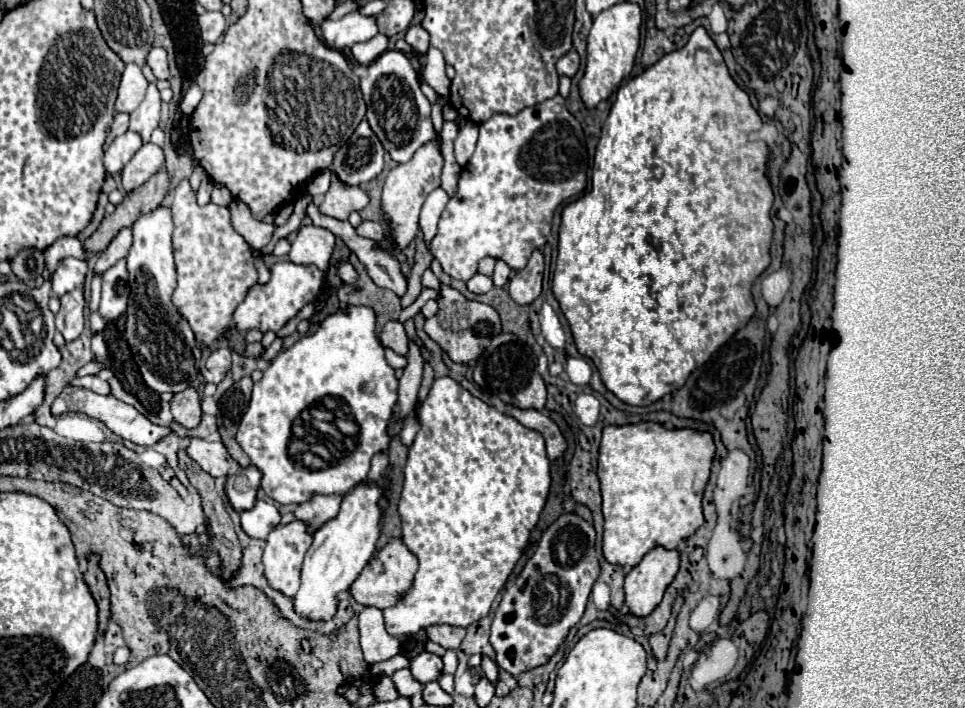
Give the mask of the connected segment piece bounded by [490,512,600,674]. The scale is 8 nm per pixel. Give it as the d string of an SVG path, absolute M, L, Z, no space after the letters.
M576 512L562 514L546 528L534 556L516 578L516 586L506 588L492 622L490 644L496 650L500 668L520 674L546 664L568 630L582 618L592 584L600 574L594 540L594 526Z

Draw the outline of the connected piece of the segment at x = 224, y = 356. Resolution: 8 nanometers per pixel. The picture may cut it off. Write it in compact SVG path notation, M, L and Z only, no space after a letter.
M218 348L210 354L210 358L204 364L202 376L204 382L212 382L212 384L220 384L226 376L226 372L232 368L232 356L228 348Z

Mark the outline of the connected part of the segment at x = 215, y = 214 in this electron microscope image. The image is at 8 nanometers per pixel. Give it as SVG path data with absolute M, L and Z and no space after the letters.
M182 180L174 188L172 216L176 226L174 258L178 272L178 286L172 294L172 302L176 304L180 316L188 320L196 336L196 344L200 348L208 348L210 344L228 336L232 312L258 282L254 252L246 238L234 230L230 210L218 204L200 206L188 180Z

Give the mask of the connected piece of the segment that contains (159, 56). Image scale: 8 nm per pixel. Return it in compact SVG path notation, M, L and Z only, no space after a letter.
M160 46L152 48L146 62L148 62L148 66L152 68L152 72L154 72L154 76L156 76L158 80L168 80L168 78L170 78L170 70L168 70L168 54L164 52L164 48L160 48Z

